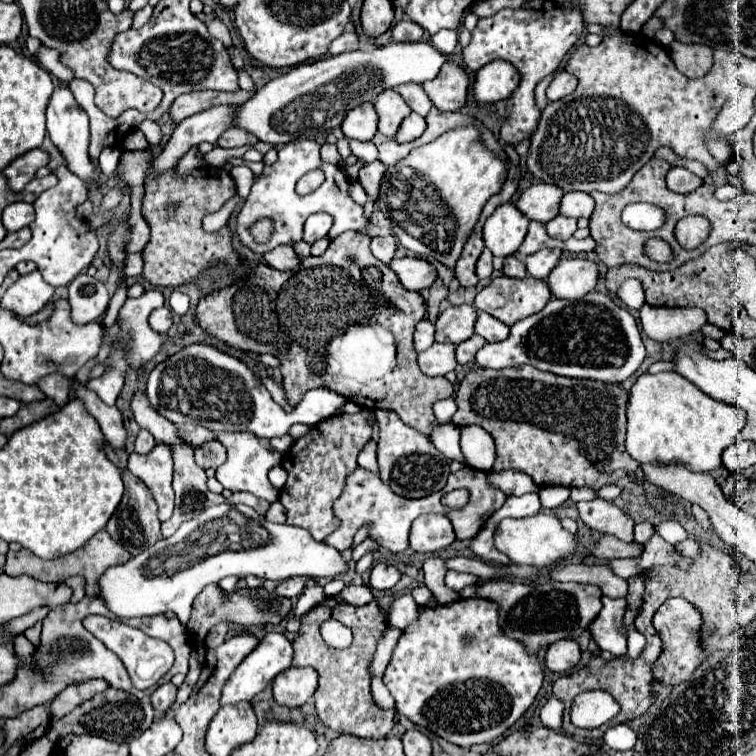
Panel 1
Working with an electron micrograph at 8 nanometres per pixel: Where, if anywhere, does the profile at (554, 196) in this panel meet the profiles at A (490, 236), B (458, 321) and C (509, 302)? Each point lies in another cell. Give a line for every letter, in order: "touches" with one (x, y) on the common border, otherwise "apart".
A: touches (521, 213)
B: apart
C: apart

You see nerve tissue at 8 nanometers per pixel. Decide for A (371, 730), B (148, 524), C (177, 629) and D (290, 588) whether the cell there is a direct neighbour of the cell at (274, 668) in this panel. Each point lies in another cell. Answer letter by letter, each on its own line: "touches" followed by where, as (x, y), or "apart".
A: touches (292, 652)
B: apart
C: apart
D: apart

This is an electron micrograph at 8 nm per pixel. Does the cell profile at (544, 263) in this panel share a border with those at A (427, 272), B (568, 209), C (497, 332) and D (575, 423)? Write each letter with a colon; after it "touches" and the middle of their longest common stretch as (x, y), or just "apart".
A: apart
B: apart
C: apart
D: apart

